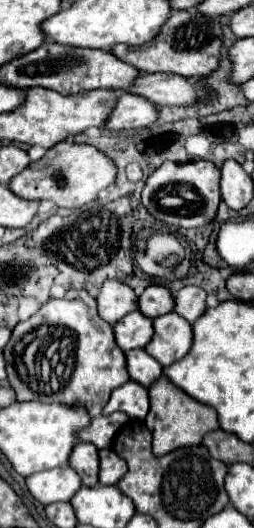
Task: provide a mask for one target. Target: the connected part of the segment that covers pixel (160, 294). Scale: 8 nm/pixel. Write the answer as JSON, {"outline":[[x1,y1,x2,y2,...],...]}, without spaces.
{"outline":[[151,284,139,296,137,306,139,306,141,314,145,314,145,316,151,314,149,318,157,318,157,314,163,316,163,314,173,310,173,296,171,296,171,292,165,286]]}

